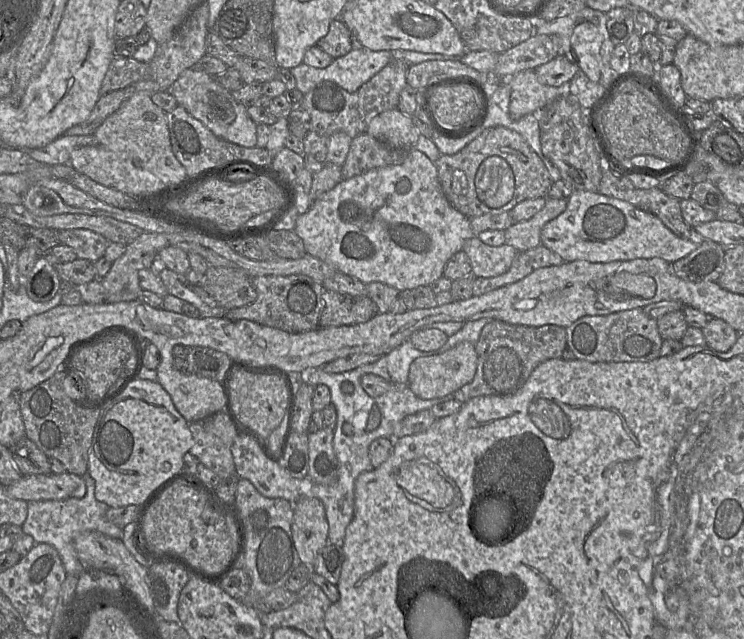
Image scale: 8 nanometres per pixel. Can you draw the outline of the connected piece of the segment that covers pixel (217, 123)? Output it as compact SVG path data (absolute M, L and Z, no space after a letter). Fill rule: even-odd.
M186 69L170 87L178 105L205 125L216 137L246 148L256 147L257 125L247 113L247 108L238 103L232 93L221 86L214 77L205 72Z

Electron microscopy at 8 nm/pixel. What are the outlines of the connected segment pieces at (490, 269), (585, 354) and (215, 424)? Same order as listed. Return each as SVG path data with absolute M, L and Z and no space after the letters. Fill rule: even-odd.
M477 236L468 239L462 248L469 258L474 277L491 278L505 273L518 252L513 246L489 246Z
M643 308L620 311L605 316L584 316L566 328L567 347L576 359L599 362L648 362L660 357L663 338L659 334L657 319L649 317Z
M224 410L189 423L194 438L190 453L220 479L236 473L232 445L237 436L233 420Z

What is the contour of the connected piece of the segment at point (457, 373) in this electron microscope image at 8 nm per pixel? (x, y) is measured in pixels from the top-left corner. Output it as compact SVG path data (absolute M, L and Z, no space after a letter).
M463 341L440 354L416 358L409 368L408 386L421 399L433 399L453 394L473 380L477 368L475 344Z

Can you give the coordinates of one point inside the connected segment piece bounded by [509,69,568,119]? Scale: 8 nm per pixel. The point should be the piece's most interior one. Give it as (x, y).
(527, 95)

